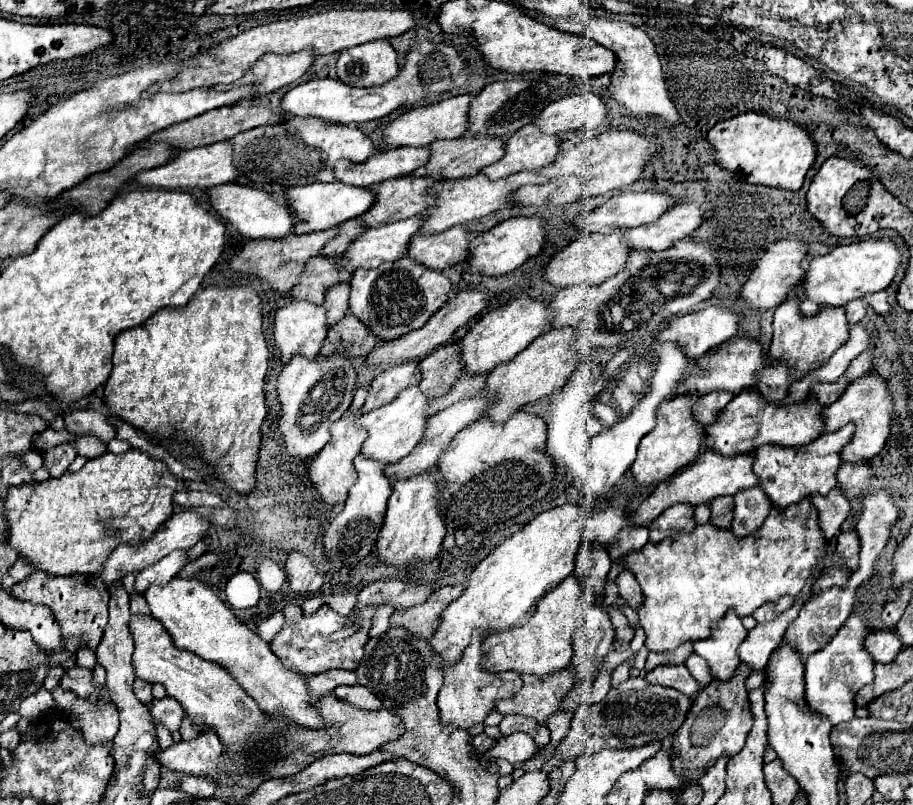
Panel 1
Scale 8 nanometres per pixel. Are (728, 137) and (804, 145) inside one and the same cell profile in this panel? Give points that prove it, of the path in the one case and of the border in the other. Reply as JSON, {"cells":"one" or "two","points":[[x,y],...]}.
{"cells":"one","points":[[744,143]]}

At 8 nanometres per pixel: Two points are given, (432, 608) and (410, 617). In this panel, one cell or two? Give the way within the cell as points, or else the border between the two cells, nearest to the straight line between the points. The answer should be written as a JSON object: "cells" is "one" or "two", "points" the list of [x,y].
{"cells":"one","points":[[421,612]]}

